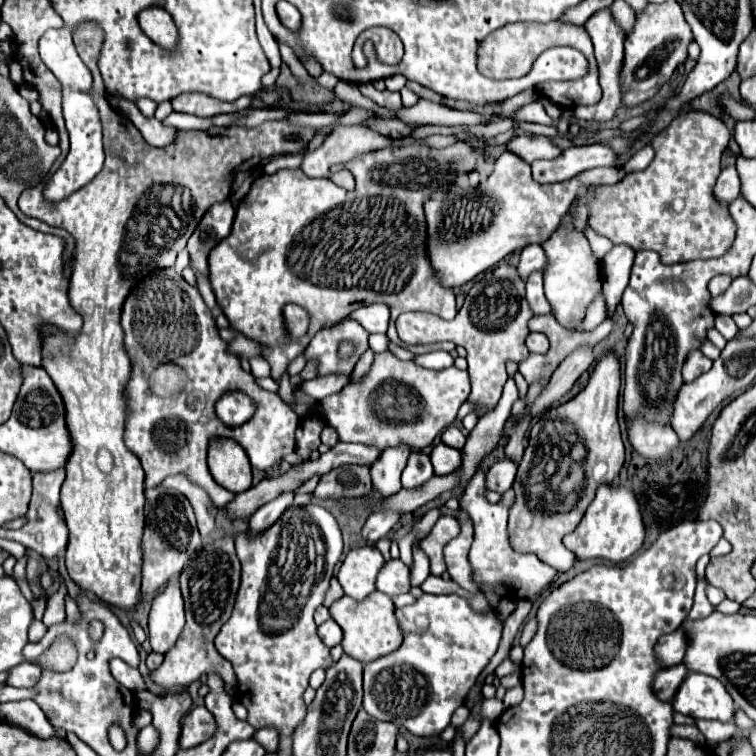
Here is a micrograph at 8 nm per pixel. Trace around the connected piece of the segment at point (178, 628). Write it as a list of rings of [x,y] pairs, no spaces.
[[[172,577],[154,597],[148,627],[148,641],[154,653],[166,653],[180,637],[184,629],[184,601],[176,577]]]

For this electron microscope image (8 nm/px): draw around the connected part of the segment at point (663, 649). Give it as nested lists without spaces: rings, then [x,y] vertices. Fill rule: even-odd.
[[[678,629],[666,637],[660,637],[654,653],[658,657],[658,665],[662,665],[664,669],[682,663],[686,653],[686,635]]]

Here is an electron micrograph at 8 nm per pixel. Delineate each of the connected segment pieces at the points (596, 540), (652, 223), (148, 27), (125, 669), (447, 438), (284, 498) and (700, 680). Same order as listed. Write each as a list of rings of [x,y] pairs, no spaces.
[[[602,485],[596,491],[594,501],[588,505],[580,525],[564,537],[566,549],[570,549],[578,561],[606,559],[610,563],[622,563],[632,557],[644,543],[644,523],[634,493],[626,487]]]
[[[690,111],[684,117],[676,117],[670,129],[664,129],[650,143],[654,147],[654,161],[638,173],[628,173],[616,185],[598,185],[594,187],[592,197],[588,199],[590,225],[600,235],[606,235],[614,245],[630,245],[634,251],[650,249],[660,255],[660,261],[666,265],[684,263],[694,259],[712,259],[722,255],[732,243],[736,225],[728,213],[728,205],[722,205],[714,197],[714,185],[720,175],[720,157],[730,141],[730,131],[722,119],[708,113]]]
[[[160,7],[144,9],[138,15],[138,21],[140,21],[142,31],[154,43],[158,43],[158,45],[162,45],[166,49],[174,49],[174,45],[178,41],[178,31],[176,31],[176,25],[174,25],[172,17],[164,9],[160,9]]]
[[[112,659],[110,661],[110,671],[112,671],[114,679],[118,683],[122,683],[124,687],[128,687],[130,691],[144,691],[146,689],[146,683],[144,683],[140,671],[126,665],[122,659]]]
[[[448,427],[448,429],[442,433],[442,443],[446,443],[448,447],[454,447],[454,449],[462,449],[464,443],[466,443],[466,437],[464,437],[462,431],[458,431],[456,427]]]
[[[294,489],[294,491],[284,491],[284,493],[280,493],[274,501],[268,501],[266,505],[262,505],[262,507],[250,517],[250,521],[248,521],[250,531],[252,531],[252,533],[260,533],[260,531],[268,529],[268,527],[286,511],[286,507],[292,505],[294,493],[296,493],[296,489]]]
[[[690,673],[690,677],[686,677],[672,705],[674,711],[694,719],[730,721],[734,717],[734,701],[726,687],[718,679],[702,673]]]

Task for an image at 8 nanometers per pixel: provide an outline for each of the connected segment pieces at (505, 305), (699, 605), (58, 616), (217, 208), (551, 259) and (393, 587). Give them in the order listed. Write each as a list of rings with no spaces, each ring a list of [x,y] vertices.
[[[500,261],[472,285],[472,289],[466,293],[464,305],[458,311],[456,319],[444,321],[432,313],[402,313],[396,319],[398,337],[406,345],[452,341],[468,351],[468,375],[472,385],[468,401],[480,407],[478,411],[474,411],[476,417],[490,413],[490,409],[494,409],[494,405],[500,401],[502,387],[508,379],[506,361],[512,359],[520,363],[522,359],[528,357],[524,341],[526,335],[530,333],[528,321],[532,319],[534,313],[530,313],[530,305],[526,305],[524,285],[526,283],[522,281],[522,277],[518,277],[518,269],[510,263]]]
[[[700,577],[698,587],[696,587],[696,597],[694,597],[694,607],[692,607],[688,617],[690,619],[702,619],[702,617],[708,617],[710,613],[714,613],[714,607],[706,599],[706,579]]]
[[[60,587],[56,593],[48,595],[48,605],[46,605],[46,613],[44,613],[44,619],[42,623],[46,627],[50,625],[56,625],[56,623],[62,623],[66,613],[64,613],[64,587]]]
[[[222,201],[218,205],[212,205],[202,221],[198,223],[196,231],[192,233],[188,241],[188,251],[190,251],[190,265],[192,269],[202,271],[204,275],[208,273],[208,253],[212,247],[224,239],[234,223],[234,207],[230,201]]]
[[[562,221],[558,229],[548,237],[548,241],[542,243],[542,249],[548,259],[546,273],[544,273],[546,299],[550,307],[554,307],[556,321],[560,321],[560,325],[566,329],[574,329],[574,321],[584,319],[586,307],[592,303],[602,289],[600,263],[594,257],[584,233],[574,229],[570,221]]]
[[[390,559],[384,563],[382,573],[378,573],[376,589],[388,593],[390,597],[410,591],[410,569],[400,559]]]

